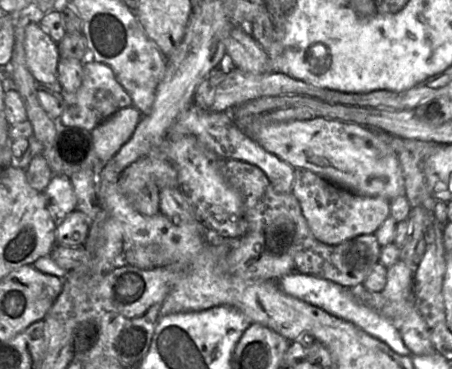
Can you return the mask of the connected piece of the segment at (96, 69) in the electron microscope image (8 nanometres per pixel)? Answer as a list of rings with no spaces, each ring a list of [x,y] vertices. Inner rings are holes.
[[[87,60],[83,64],[83,79],[79,89],[72,94],[63,93],[65,107],[60,117],[66,127],[76,127],[87,131],[120,109],[133,106],[132,99],[116,79],[113,71],[104,63]]]

